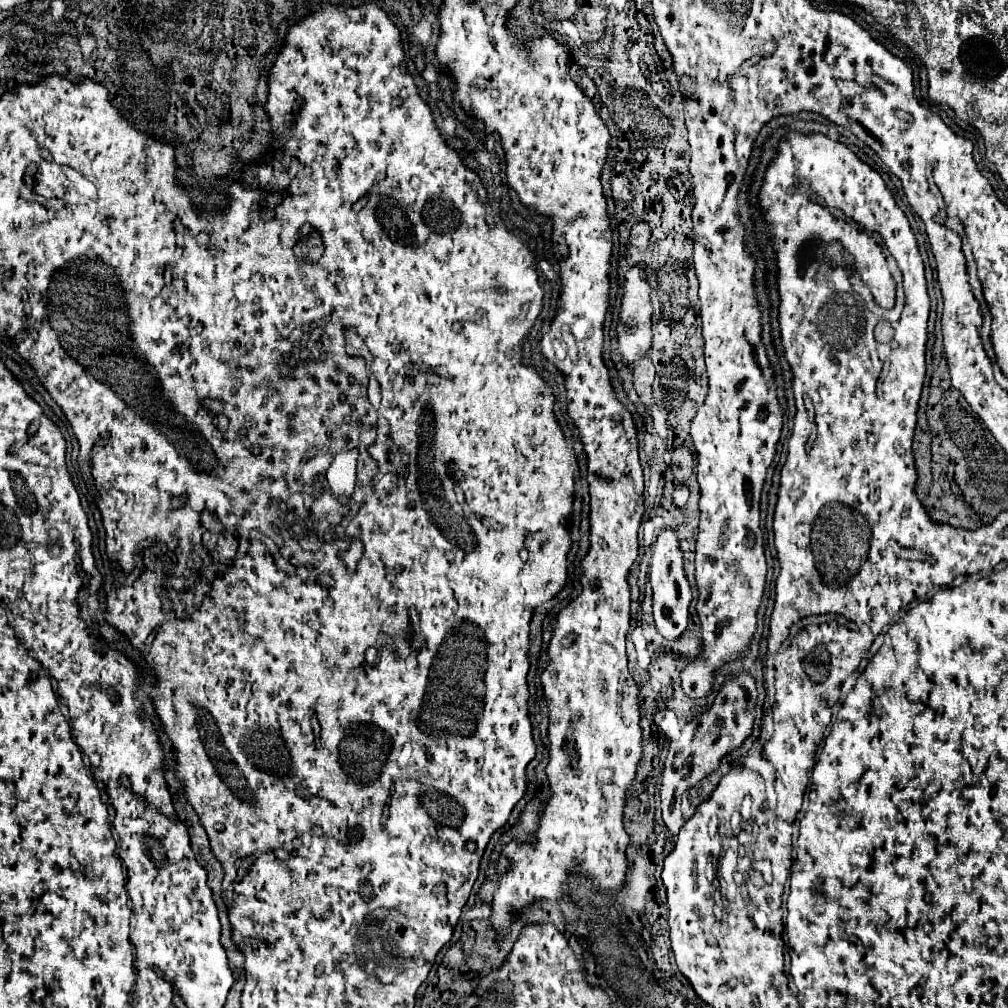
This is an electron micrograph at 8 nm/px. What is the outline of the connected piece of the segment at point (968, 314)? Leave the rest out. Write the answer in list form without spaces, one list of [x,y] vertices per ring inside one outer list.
[[[931,242],[931,250],[937,260],[937,278],[941,284],[943,292],[943,344],[945,344],[945,354],[947,354],[947,364],[951,372],[953,384],[997,384],[993,378],[991,362],[983,350],[981,344],[981,310],[979,302],[973,296],[969,276],[967,276],[967,266],[965,266],[965,256],[961,252],[961,246],[955,248],[951,244],[937,244]]]

